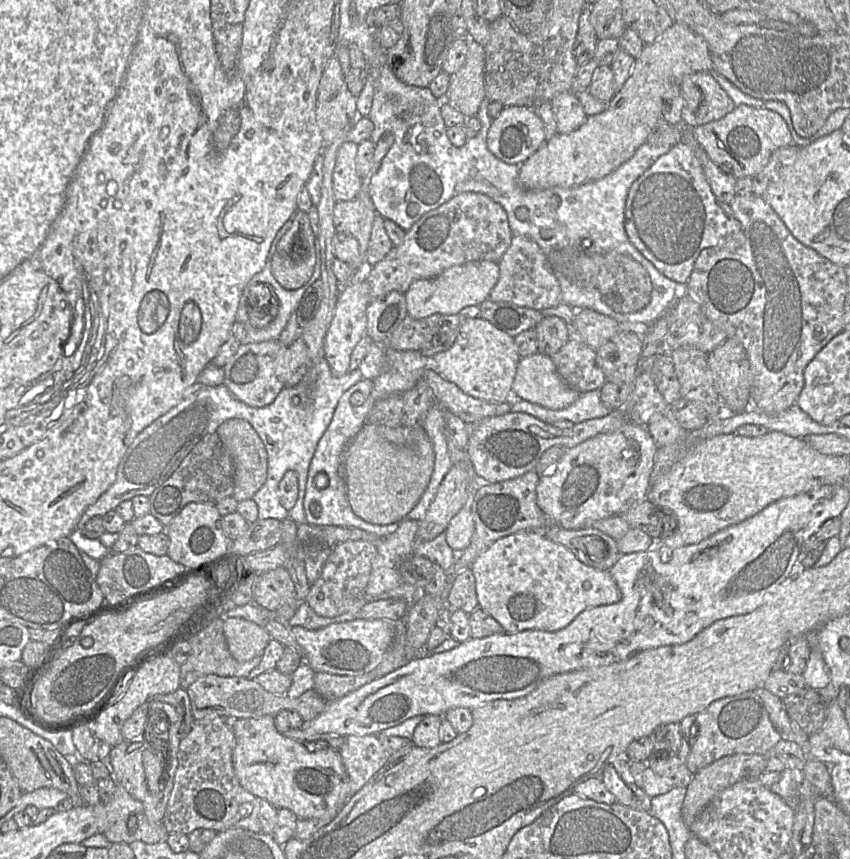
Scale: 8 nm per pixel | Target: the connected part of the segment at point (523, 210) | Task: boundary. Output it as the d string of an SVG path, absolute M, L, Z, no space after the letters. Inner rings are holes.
M389 72L379 74L378 80L379 83L374 92L372 106L367 115L374 124L374 129L369 139L376 144L384 133L390 132L394 135L394 142L383 158L379 170L371 177L369 183L369 195L377 215L394 221L407 232L425 213L438 208L460 193L475 192L484 194L500 204L506 211L512 235L528 236L538 244L547 258L552 250L560 249L583 250L585 254L594 255L605 255L608 253L626 254L640 263L650 276L652 293L649 304L635 313L623 314L614 311L608 306L601 298L598 290L579 286L562 273L555 272L562 292L562 301L573 310L590 309L621 323L630 322L652 325L669 309L678 297L682 296L686 283L675 282L659 272L632 245L624 228L625 204L631 185L660 156L666 154L671 149L671 146L657 146L645 143L636 150L635 154L628 161L620 165L609 175L593 182L572 188L554 187L544 190L528 190L519 183L519 165L507 164L489 151L487 147L489 130L484 130L481 126L477 136L468 139L463 146L456 147L447 137L447 127L440 113L440 104L443 100L435 98L428 87L408 85L399 80L394 73ZM553 195L557 195L560 198L560 204L555 210L552 210L549 205L550 198Z

